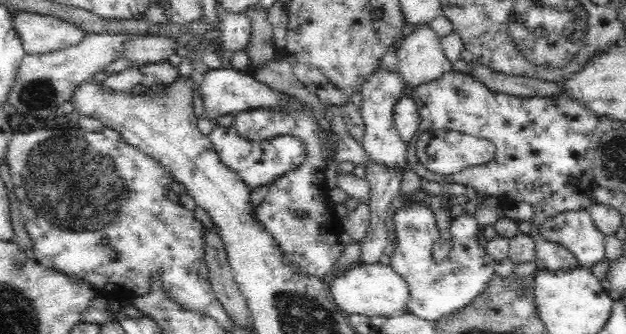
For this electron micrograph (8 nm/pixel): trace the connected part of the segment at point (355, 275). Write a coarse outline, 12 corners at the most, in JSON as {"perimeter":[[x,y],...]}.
{"perimeter":[[382,262],[330,281],[345,314],[408,314],[410,286]]}

